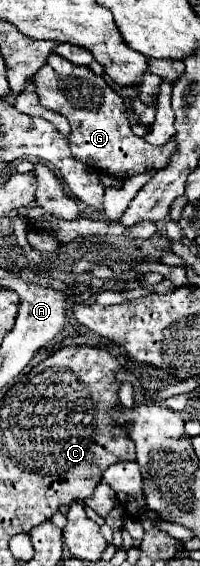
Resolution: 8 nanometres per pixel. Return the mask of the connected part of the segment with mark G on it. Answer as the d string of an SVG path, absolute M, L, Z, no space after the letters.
M54 52L46 60L46 66L42 66L42 70L32 76L32 82L42 106L68 118L72 128L70 150L76 160L88 164L98 172L130 178L152 168L160 170L168 164L170 154L176 150L174 138L164 146L152 146L144 138L134 136L124 100L106 84L102 76L96 76L88 66L72 64Z

